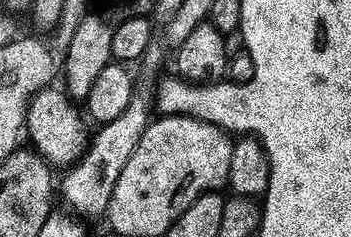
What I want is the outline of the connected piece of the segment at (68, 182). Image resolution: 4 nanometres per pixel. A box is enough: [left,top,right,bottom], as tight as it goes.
[60,96,152,219]

